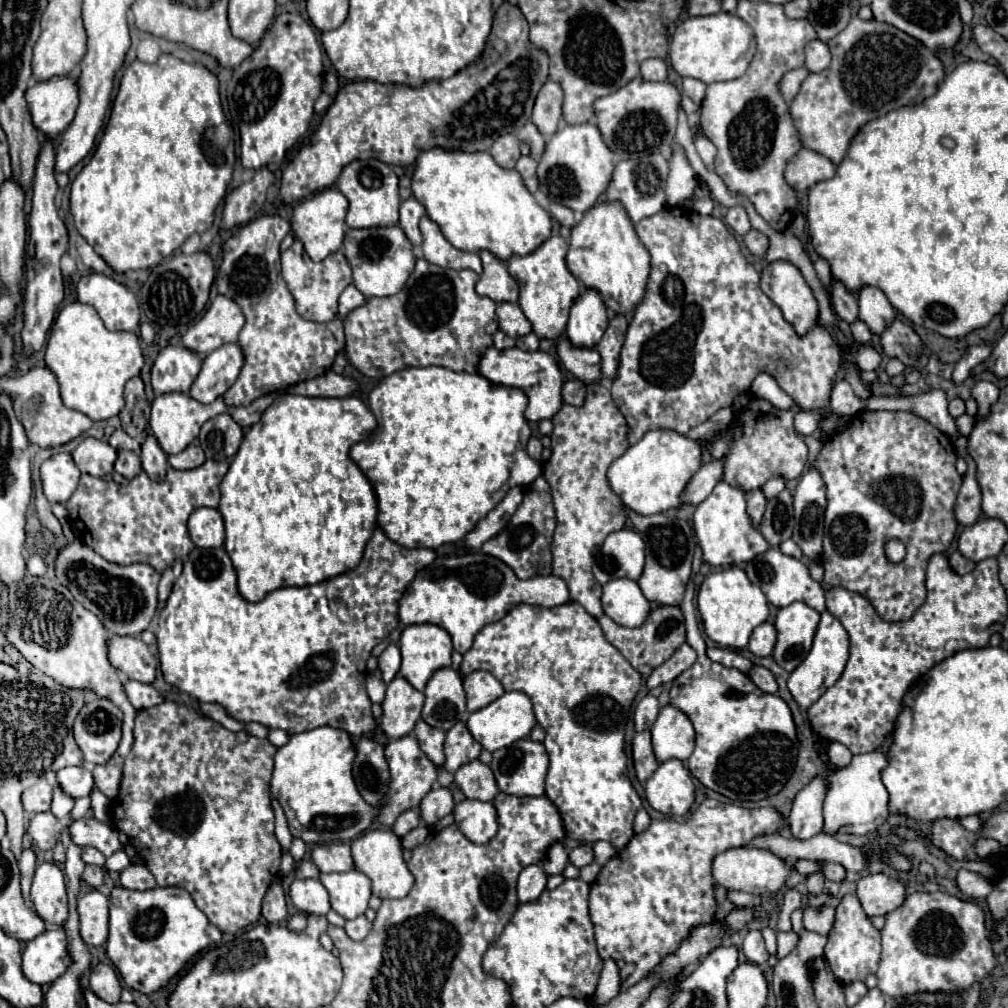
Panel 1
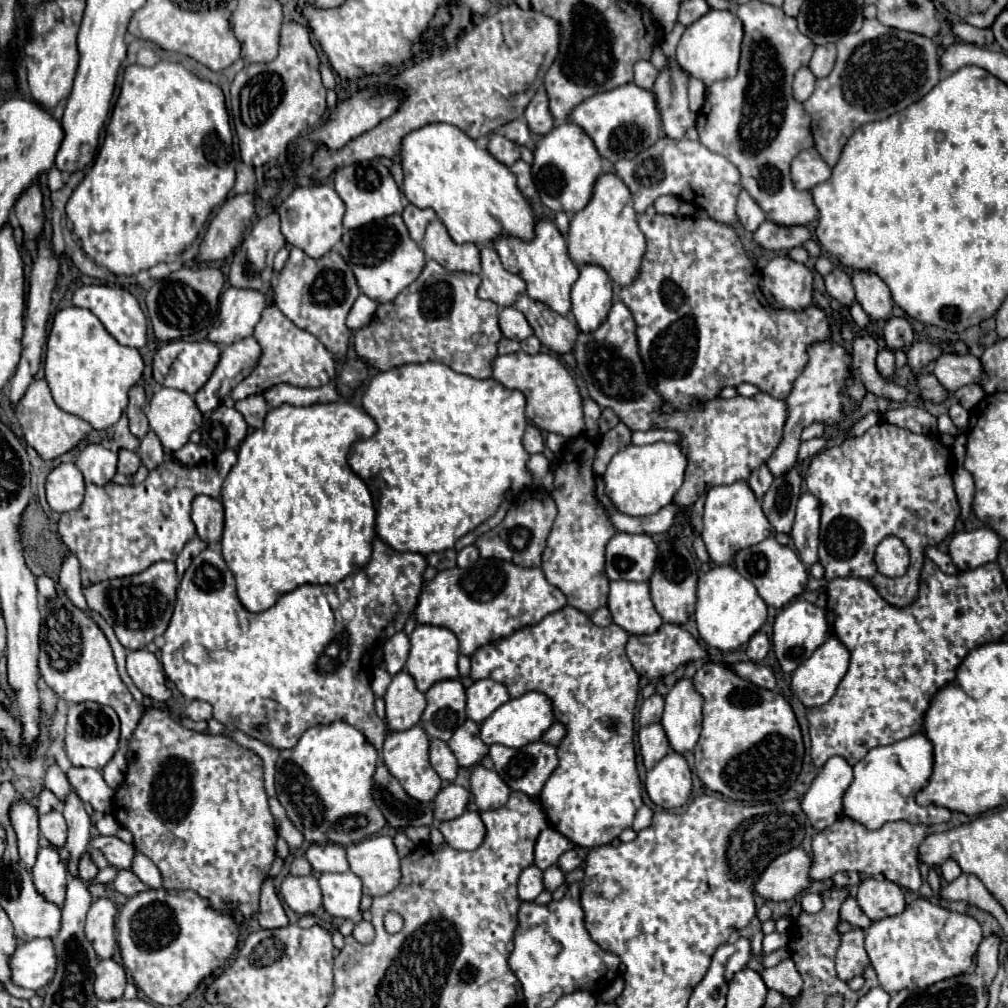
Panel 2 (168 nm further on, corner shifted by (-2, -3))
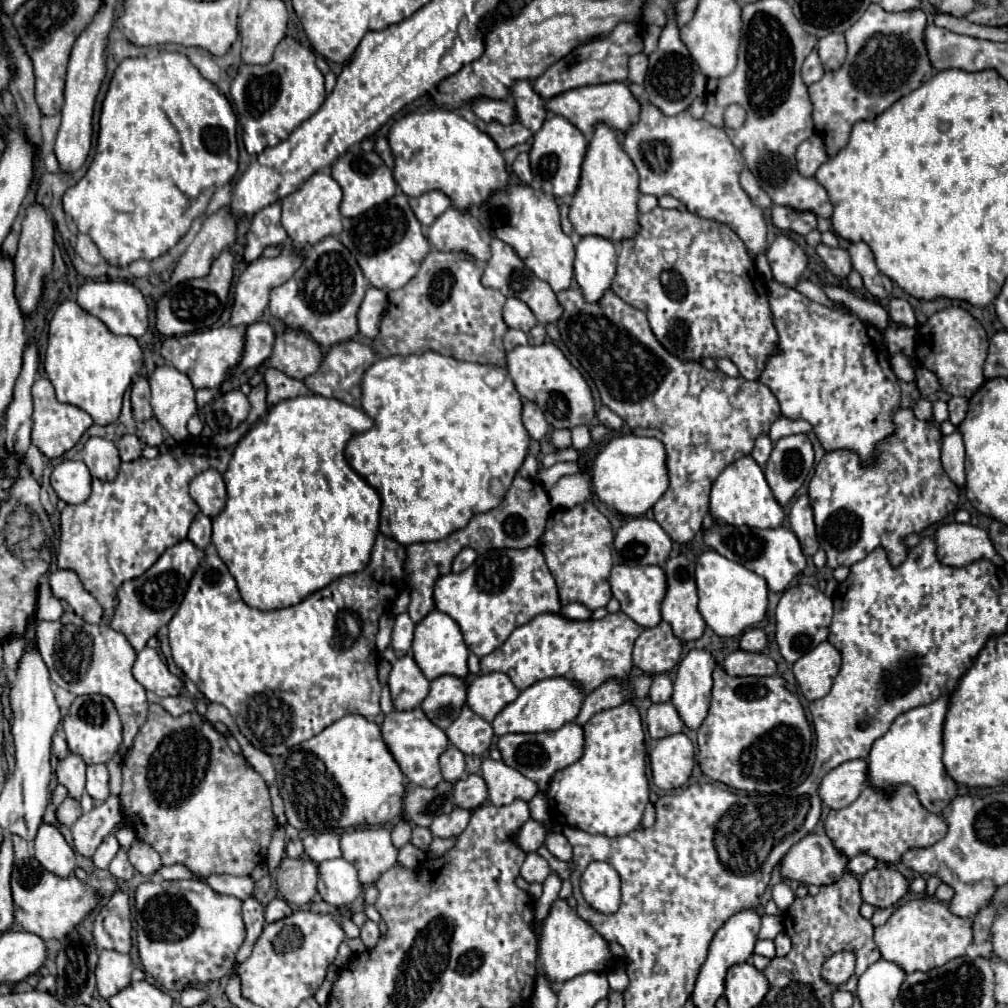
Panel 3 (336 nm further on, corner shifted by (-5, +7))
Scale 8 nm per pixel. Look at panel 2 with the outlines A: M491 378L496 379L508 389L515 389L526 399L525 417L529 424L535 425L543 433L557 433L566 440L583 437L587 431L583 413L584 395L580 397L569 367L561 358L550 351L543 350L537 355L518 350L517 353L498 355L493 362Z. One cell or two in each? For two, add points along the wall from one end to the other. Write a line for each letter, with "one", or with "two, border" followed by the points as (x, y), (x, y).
A: one

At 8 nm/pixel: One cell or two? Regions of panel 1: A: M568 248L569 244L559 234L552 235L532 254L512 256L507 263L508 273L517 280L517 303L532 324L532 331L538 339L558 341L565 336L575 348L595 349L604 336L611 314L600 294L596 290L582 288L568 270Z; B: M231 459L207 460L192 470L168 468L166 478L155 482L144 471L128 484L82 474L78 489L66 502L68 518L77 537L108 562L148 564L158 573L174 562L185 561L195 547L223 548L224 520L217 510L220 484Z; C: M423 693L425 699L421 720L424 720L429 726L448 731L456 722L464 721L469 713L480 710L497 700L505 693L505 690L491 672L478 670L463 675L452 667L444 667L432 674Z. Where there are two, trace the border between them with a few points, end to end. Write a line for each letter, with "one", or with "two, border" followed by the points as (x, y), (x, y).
A: two, border (582, 288), (569, 308), (567, 322), (564, 326), (564, 335)
B: two, border (216, 507), (202, 506), (187, 519), (189, 537), (195, 546)
C: two, border (463, 675), (462, 687), (465, 695), (465, 708), (468, 713)

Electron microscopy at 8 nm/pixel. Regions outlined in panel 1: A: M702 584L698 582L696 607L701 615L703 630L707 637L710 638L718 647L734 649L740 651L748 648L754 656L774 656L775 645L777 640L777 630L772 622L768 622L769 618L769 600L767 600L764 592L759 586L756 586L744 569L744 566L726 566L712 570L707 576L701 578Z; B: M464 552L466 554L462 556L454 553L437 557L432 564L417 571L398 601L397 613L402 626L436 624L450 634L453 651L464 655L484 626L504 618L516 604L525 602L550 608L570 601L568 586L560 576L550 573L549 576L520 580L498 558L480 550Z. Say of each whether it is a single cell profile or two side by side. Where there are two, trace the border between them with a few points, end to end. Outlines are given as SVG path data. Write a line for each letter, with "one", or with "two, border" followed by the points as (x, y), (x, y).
A: two, border (766, 621), (760, 623), (751, 632), (747, 647)
B: one

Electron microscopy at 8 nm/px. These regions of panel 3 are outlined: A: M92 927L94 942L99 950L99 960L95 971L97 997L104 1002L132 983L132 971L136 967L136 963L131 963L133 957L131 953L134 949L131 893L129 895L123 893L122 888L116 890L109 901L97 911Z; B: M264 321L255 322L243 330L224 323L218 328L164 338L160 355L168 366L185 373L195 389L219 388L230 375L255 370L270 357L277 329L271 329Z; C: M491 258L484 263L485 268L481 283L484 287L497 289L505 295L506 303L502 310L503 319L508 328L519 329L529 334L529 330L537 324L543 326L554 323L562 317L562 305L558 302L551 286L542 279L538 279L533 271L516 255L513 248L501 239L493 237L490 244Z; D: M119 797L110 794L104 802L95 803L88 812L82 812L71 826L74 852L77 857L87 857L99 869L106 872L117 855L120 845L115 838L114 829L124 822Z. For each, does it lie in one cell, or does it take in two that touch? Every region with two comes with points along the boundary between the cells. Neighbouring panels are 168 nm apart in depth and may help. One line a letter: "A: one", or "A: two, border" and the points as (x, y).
A: two, border (99, 951), (101, 949), (111, 949), (130, 954)
B: two, border (243, 330), (242, 353), (238, 363), (231, 370), (231, 374)
C: two, border (506, 298), (509, 296), (519, 298), (532, 312), (538, 323)
D: two, border (111, 834), (98, 845), (90, 860)

